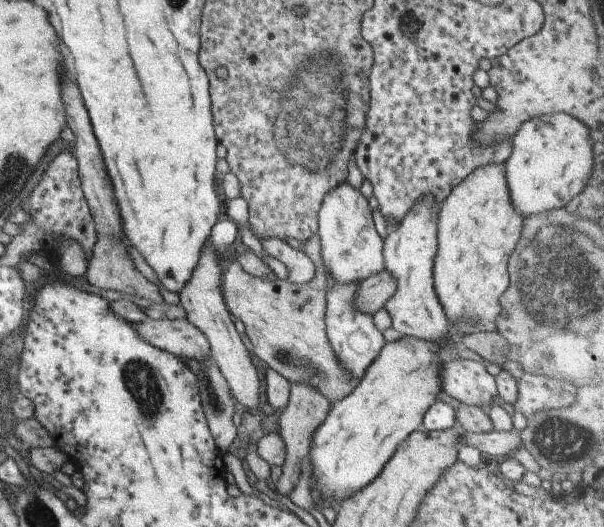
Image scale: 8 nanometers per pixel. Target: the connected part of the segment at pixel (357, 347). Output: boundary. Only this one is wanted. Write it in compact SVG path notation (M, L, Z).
M334 282L325 291L325 332L331 351L337 360L349 371L351 376L360 379L366 371L368 364L378 355L385 342L382 334L372 322L372 315L357 310L355 298L359 283L346 282L341 284Z

